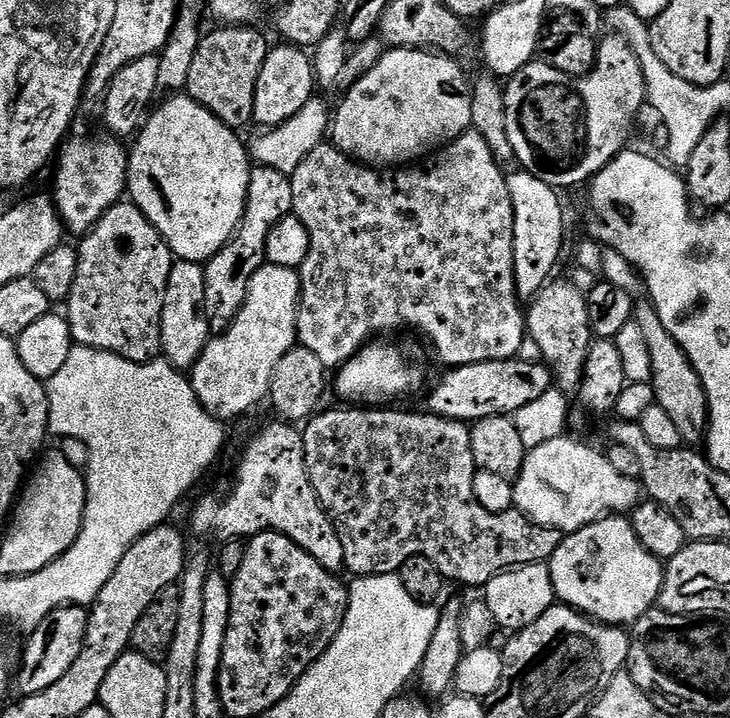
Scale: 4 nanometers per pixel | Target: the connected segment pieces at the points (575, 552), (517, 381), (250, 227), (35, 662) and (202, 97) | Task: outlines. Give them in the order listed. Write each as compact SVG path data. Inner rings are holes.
M609 514L577 532L567 533L550 561L559 603L609 626L631 626L659 601L665 565L638 542L631 519Z
M525 358L491 360L452 368L428 396L427 411L442 418L475 422L491 416L512 416L520 408L542 398L553 387L552 372L543 362L531 364Z
M253 167L248 188L248 209L244 211L244 221L236 231L232 241L218 254L207 261L204 277L206 278L206 310L208 322L213 333L219 334L236 319L246 302L250 282L254 274L265 264L268 235L273 225L282 218L293 215L292 203L294 190L289 173L273 168Z
M69 606L59 608L42 622L33 632L27 633L28 645L24 648L24 653L20 656L20 669L14 672L14 692L17 697L33 696L42 694L46 686L54 686L70 666L74 666L74 658L84 649L84 639L86 638L86 626L88 625L88 608L84 606Z
M220 26L217 29L201 39L194 53L186 94L210 110L210 114L227 128L241 130L253 123L254 90L258 86L258 74L262 74L262 62L266 62L270 41L252 26Z

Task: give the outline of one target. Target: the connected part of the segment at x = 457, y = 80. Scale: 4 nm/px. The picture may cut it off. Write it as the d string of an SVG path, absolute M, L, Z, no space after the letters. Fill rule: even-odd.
M394 48L385 51L377 64L351 85L352 89L345 94L340 109L337 112L335 109L330 124L331 143L365 166L388 170L393 166L411 165L427 157L437 146L455 140L469 131L472 123L472 97L466 84L464 88L464 72L460 69L460 62L432 50Z

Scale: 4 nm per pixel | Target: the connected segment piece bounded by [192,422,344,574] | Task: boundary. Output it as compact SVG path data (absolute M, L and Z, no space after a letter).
M287 422L268 424L244 448L241 464L236 468L236 485L232 493L225 498L224 504L208 496L192 512L192 528L200 536L217 536L220 542L235 541L237 538L251 538L260 532L281 532L289 536L298 547L306 550L328 572L339 573L344 568L342 542L336 533L336 527L328 520L328 515L320 505L320 499L310 486L308 471L304 465L304 437L299 427Z

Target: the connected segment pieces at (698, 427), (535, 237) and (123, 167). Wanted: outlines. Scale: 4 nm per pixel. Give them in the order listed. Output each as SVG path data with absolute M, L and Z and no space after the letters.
M644 298L637 303L634 319L638 326L642 326L646 347L650 349L651 386L656 395L656 404L662 406L662 410L666 410L666 414L674 421L685 445L703 445L708 434L708 399L694 366L688 361L688 355L682 350L682 346L678 346L666 326L662 326L662 318L658 318L656 306L651 299Z
M515 171L507 173L508 189L514 206L514 278L521 301L531 302L543 290L544 285L553 279L552 271L560 260L560 251L564 248L564 208L560 205L561 193L557 189L539 180L532 172Z
M111 135L104 136L76 136L65 139L58 152L56 164L56 177L52 180L50 195L56 202L56 210L64 222L65 229L72 232L76 238L83 237L99 222L110 206L121 203L125 199L128 186L128 153L127 147L123 148L119 139Z

